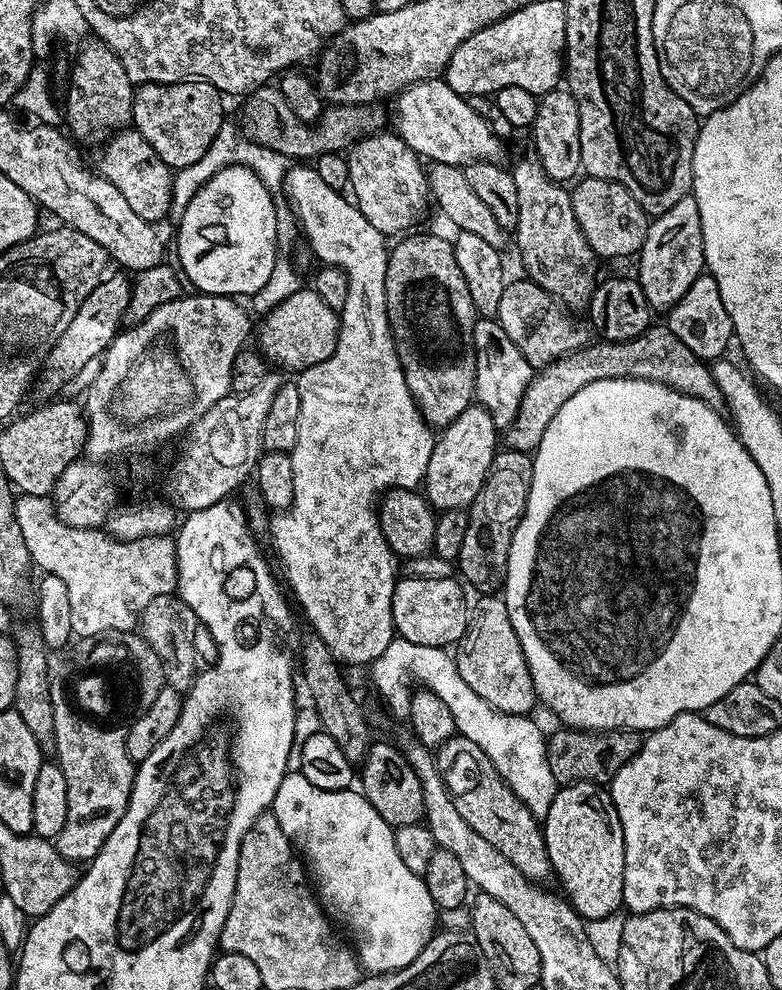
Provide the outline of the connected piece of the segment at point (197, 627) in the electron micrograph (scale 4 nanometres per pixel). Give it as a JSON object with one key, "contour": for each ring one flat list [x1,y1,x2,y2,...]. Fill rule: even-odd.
{"contour":[[174,594,154,598,146,610,141,612,138,624,142,637,163,663,165,683,186,692,195,680,197,669,205,663,204,658,211,657,213,643,208,629,199,623,194,610]]}

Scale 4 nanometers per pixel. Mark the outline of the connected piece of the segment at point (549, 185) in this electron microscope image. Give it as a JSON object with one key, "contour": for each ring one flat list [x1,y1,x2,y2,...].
{"contour":[[528,142,511,169,518,189,518,222,514,229,516,248,524,263,527,279,556,297,569,309,583,309,592,299,594,253,574,218,571,191,561,181,552,180,538,158,535,144]]}

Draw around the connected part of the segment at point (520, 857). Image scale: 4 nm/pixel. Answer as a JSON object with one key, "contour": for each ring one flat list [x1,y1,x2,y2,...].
{"contour":[[459,734,435,749,434,755,442,782,447,786,458,814,470,822,473,830,482,834,482,838,486,838,498,854,516,866,527,880,544,882,547,876,551,877,552,863,544,845,541,821,510,790,508,783,498,774,494,762,490,762,490,758,486,758,486,754,470,742,470,738]]}

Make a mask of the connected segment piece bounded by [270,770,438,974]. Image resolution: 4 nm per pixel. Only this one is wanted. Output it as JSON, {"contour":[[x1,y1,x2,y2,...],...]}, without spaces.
{"contour":[[299,770,289,771,274,794,270,815,288,835,310,877,320,907,341,929,349,928,356,939,354,951,361,969,368,974,397,972,410,966,428,945,438,925,438,909,426,890,424,877,414,874,398,854,396,833,359,791,324,792,311,784]]}

